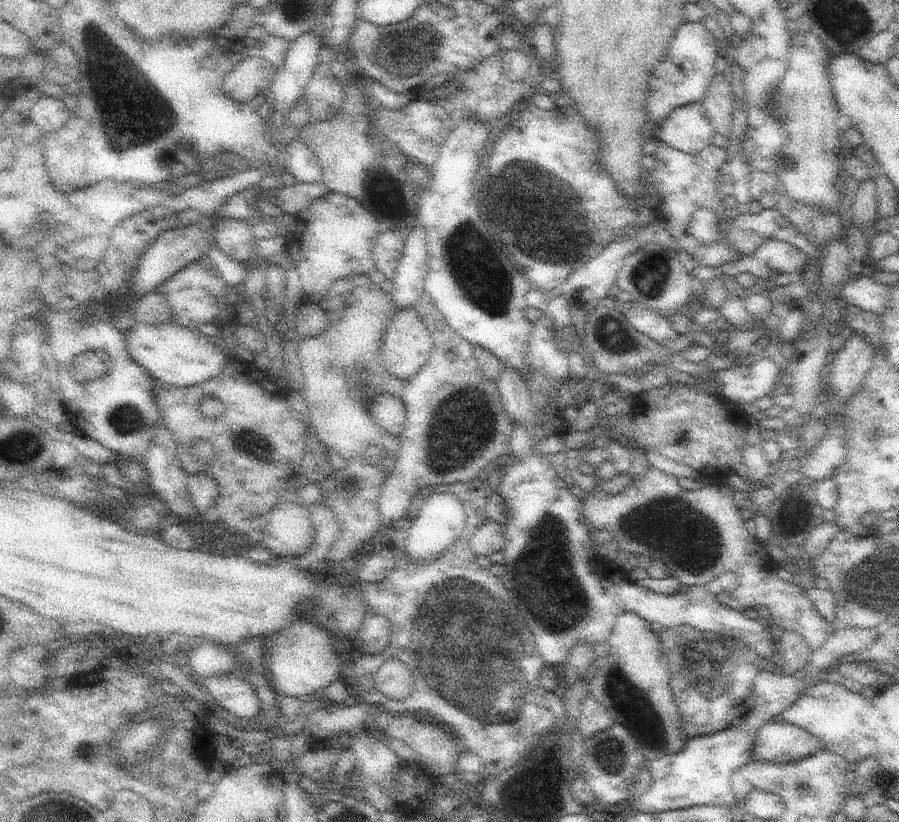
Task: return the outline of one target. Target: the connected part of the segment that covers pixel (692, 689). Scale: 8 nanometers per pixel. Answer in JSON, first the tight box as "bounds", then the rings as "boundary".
{"bounds":[659,625,780,738],"boundary":[[[678,625],[659,632],[671,672],[674,700],[682,715],[682,728],[690,738],[726,730],[732,720],[754,708],[755,678],[764,670],[780,675],[780,668],[754,648],[726,634]]]}

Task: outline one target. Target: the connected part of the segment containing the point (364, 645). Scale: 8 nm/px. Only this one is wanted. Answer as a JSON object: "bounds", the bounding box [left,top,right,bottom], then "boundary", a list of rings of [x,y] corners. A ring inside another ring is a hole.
{"bounds":[357,613,392,654],"boundary":[[[368,613],[360,630],[357,649],[362,654],[380,654],[390,644],[392,624],[384,616]]]}

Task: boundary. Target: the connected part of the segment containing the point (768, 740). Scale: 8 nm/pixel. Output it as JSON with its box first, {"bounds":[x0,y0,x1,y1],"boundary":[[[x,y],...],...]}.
{"bounds":[752,721,823,764],"boundary":[[[770,721],[760,728],[754,740],[752,760],[776,764],[798,762],[816,754],[820,748],[823,748],[820,740],[803,728],[786,721]]]}

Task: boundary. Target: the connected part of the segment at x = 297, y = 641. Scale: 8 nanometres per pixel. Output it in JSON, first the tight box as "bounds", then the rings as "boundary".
{"bounds":[268,618,340,698],"boundary":[[[300,618],[298,624],[290,626],[278,634],[276,642],[269,645],[268,670],[275,692],[281,698],[287,696],[310,696],[314,692],[326,691],[340,674],[340,656],[332,646],[331,637],[326,630]]]}

